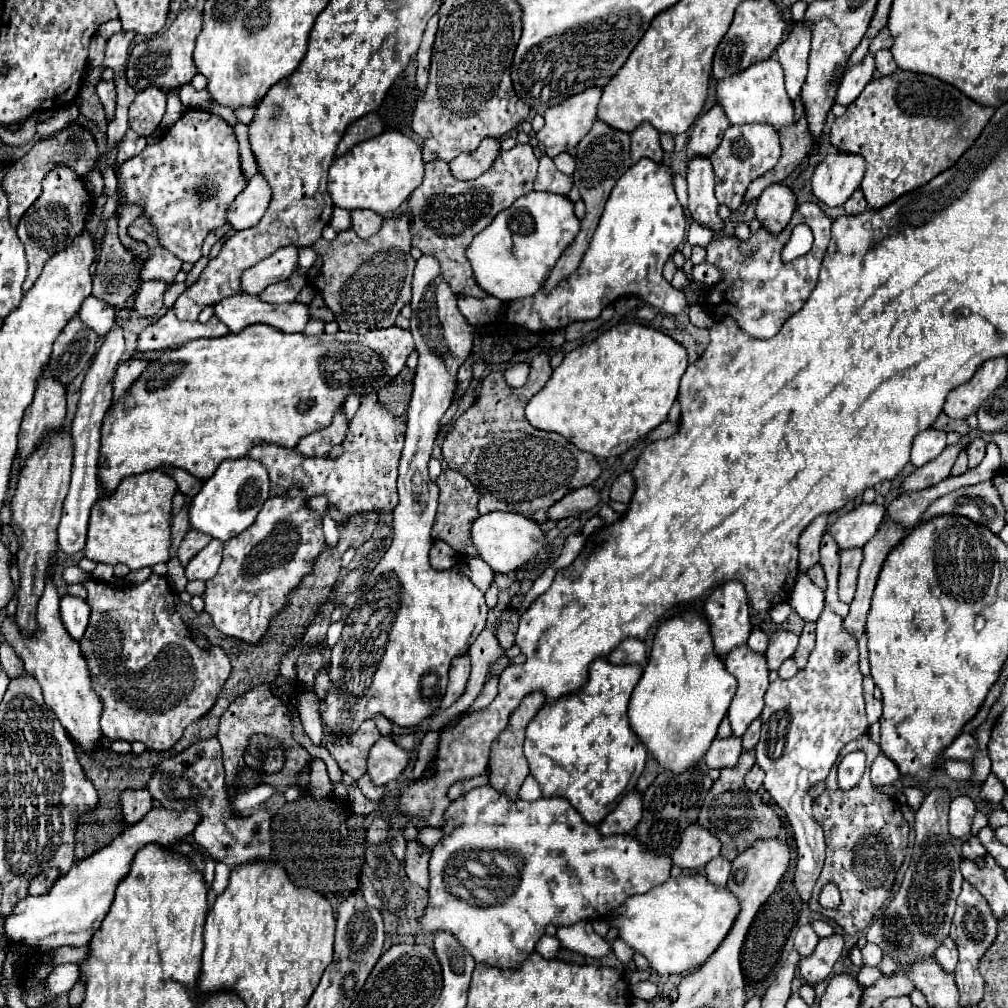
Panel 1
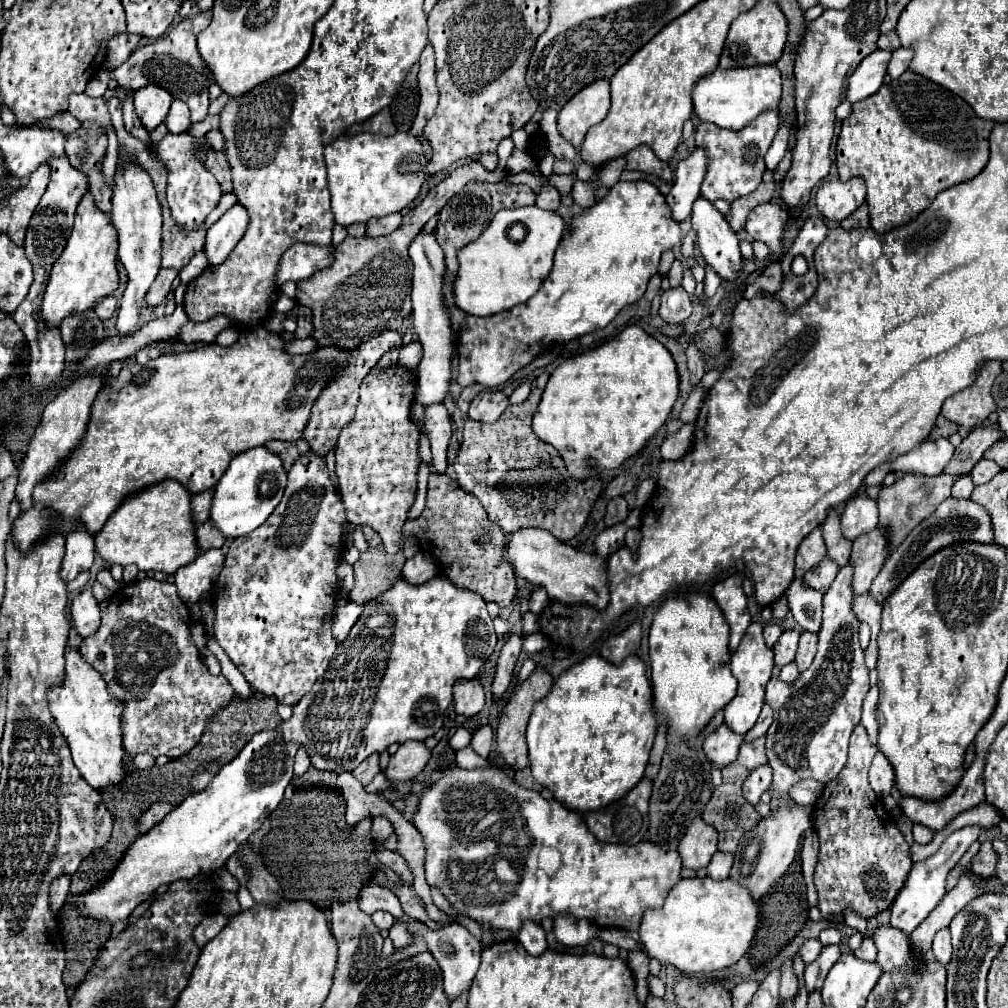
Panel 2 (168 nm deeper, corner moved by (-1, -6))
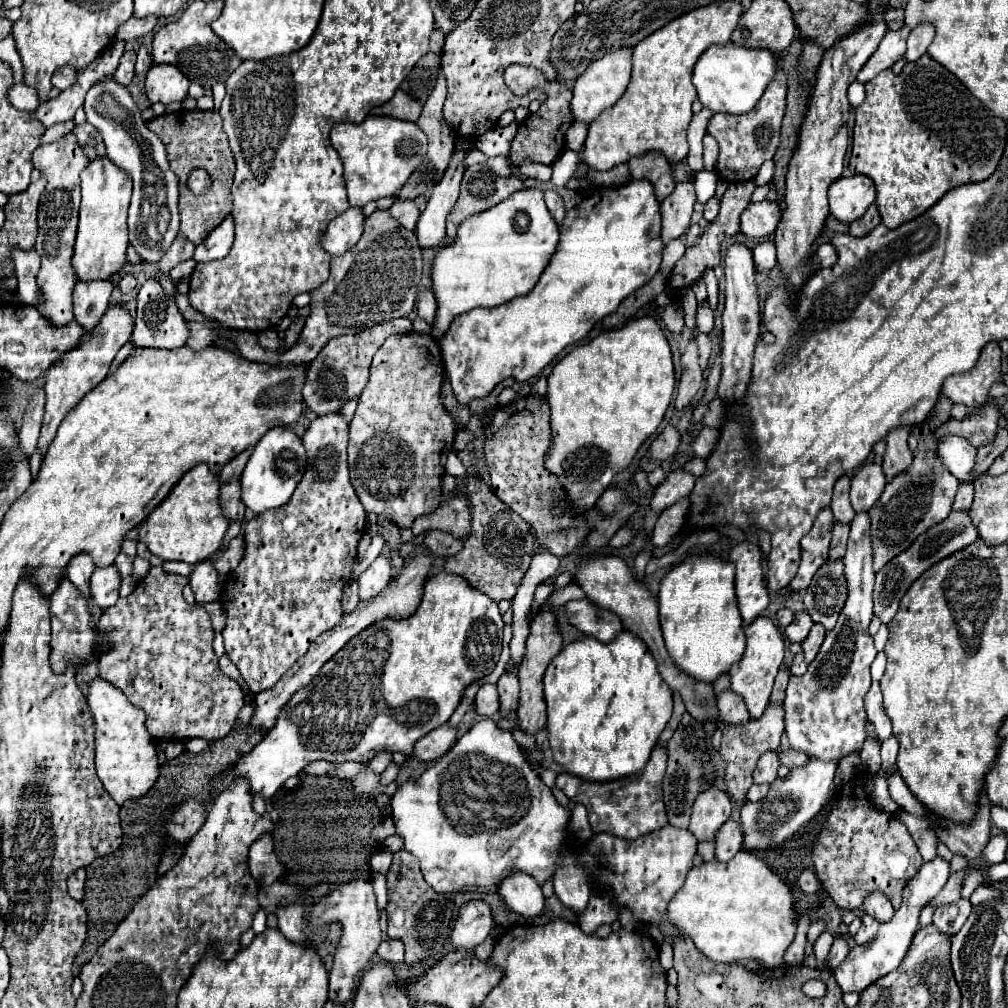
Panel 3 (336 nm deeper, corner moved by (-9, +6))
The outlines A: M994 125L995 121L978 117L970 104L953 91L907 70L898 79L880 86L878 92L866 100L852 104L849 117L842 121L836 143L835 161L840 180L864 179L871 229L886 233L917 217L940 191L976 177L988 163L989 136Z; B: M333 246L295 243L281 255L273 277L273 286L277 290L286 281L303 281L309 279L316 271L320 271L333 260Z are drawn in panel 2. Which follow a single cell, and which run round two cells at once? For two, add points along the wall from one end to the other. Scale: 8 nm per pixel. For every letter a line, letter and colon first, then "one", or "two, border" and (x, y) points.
A: one
B: one

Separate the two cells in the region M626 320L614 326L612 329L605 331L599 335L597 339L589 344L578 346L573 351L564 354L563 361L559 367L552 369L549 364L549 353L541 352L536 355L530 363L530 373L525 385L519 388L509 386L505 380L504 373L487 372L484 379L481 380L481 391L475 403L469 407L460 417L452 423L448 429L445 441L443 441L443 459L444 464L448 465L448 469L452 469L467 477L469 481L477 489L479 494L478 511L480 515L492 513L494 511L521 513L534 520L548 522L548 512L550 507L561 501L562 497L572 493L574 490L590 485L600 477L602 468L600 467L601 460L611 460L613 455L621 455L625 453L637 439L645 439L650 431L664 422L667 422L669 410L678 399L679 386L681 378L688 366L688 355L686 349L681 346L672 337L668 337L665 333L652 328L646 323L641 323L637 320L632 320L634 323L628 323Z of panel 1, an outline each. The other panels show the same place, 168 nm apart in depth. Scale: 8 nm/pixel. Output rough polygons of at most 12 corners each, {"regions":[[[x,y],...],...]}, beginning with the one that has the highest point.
{"regions":[[[621,322],[526,405],[599,461],[667,422],[687,351]],[[487,372],[443,441],[448,469],[479,494],[480,515],[548,522],[550,507],[600,477],[600,461],[534,429],[525,385]]]}

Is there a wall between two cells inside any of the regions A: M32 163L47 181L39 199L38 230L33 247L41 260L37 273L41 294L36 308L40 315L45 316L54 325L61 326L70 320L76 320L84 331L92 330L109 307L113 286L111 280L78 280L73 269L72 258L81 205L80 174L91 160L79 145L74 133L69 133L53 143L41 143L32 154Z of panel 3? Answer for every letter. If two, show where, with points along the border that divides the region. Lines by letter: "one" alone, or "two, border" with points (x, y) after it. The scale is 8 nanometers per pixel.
A: two, border (79, 280), (73, 285), (71, 291), (73, 319)

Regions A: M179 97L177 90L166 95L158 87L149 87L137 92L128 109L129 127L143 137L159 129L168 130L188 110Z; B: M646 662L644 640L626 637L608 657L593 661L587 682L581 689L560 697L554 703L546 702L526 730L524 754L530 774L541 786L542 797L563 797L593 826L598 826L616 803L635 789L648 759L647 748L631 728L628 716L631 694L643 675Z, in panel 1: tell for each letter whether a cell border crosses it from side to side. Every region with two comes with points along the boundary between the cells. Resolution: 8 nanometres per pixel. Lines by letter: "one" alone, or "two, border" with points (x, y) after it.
A: two, border (168, 94), (164, 113), (159, 123), (160, 128)
B: two, border (606, 658), (613, 664), (636, 663), (643, 666)

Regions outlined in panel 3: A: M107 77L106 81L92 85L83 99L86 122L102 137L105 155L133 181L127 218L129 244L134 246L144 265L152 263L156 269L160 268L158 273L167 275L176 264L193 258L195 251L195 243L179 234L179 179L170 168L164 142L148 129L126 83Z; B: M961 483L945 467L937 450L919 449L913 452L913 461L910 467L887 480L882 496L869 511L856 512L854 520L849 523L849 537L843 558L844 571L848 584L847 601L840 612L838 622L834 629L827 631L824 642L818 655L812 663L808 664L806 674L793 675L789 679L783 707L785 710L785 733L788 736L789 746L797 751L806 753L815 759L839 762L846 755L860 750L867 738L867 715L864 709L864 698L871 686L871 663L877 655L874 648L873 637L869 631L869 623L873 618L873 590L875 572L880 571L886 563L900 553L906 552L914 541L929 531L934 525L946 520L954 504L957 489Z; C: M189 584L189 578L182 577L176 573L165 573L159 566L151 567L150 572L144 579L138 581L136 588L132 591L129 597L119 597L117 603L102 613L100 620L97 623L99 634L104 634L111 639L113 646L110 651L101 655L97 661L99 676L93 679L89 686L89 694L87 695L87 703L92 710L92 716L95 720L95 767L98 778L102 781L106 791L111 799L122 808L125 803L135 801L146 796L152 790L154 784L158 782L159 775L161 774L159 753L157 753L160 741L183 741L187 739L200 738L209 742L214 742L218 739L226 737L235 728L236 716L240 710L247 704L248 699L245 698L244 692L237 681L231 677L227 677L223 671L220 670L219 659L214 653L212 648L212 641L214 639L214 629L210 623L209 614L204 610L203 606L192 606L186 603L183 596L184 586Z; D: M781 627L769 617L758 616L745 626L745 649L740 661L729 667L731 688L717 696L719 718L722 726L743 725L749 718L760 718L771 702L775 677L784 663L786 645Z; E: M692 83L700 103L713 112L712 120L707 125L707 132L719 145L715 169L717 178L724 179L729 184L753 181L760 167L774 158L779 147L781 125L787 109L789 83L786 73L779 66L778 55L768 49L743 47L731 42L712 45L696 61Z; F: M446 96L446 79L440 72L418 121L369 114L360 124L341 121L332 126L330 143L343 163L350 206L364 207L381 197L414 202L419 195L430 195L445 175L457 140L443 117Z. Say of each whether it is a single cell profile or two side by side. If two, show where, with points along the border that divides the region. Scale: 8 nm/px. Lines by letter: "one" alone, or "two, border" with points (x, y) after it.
A: two, border (179, 234), (165, 250), (165, 253), (155, 266)
B: two, border (869, 511), (872, 568), (875, 571)
C: two, border (99, 676), (115, 686), (144, 714), (145, 729), (158, 741)
D: two, border (731, 687), (743, 698), (750, 717)
E: two, border (779, 66), (767, 83), (763, 93), (751, 108), (740, 114), (722, 112), (713, 114)
F: two, border (415, 122), (425, 135), (426, 152), (423, 161), (402, 184), (395, 197)

